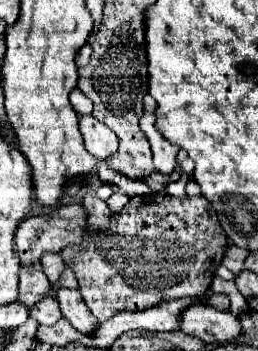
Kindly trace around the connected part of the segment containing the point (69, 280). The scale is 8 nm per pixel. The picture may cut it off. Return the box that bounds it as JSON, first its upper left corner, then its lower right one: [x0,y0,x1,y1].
[54,268,78,290]

